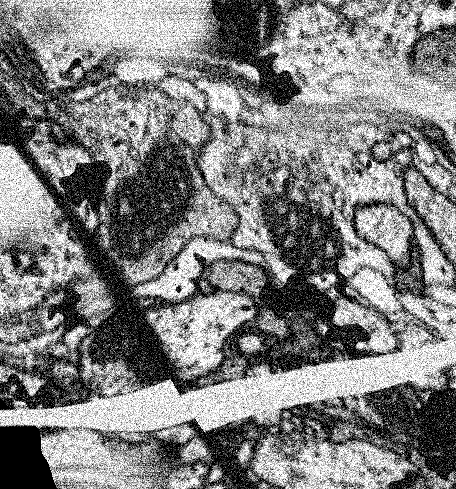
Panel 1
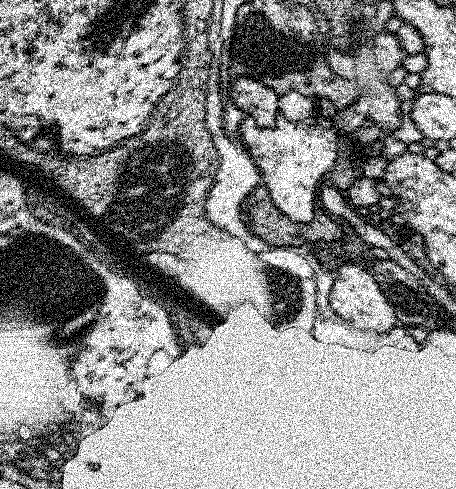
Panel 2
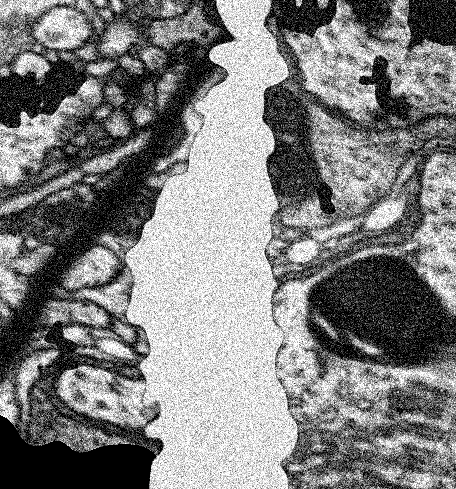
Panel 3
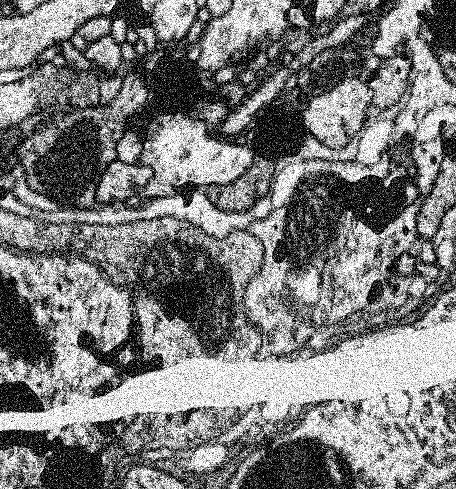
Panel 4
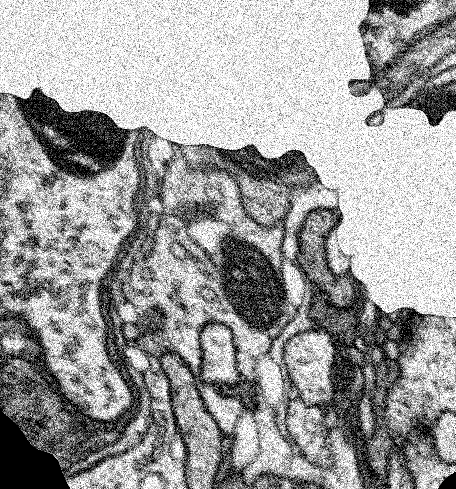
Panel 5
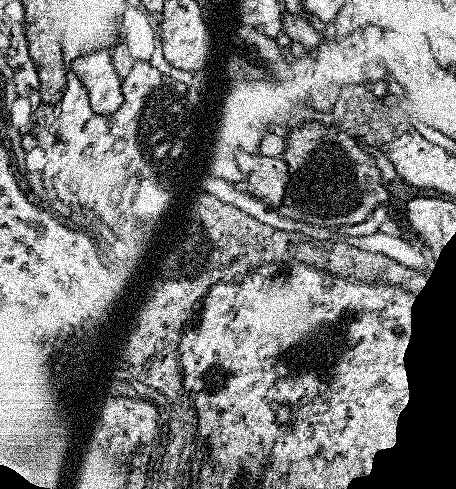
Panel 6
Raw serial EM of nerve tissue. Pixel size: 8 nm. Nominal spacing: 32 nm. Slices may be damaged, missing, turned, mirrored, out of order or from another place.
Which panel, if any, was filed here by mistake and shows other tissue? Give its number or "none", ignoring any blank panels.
none

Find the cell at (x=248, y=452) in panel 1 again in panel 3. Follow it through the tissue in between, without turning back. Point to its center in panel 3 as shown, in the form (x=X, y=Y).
(x=101, y=69)

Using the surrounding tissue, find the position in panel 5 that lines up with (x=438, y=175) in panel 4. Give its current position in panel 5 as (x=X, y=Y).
(x=205, y=405)

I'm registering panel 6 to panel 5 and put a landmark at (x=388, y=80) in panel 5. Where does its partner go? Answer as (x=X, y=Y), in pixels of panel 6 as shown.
(x=296, y=251)

